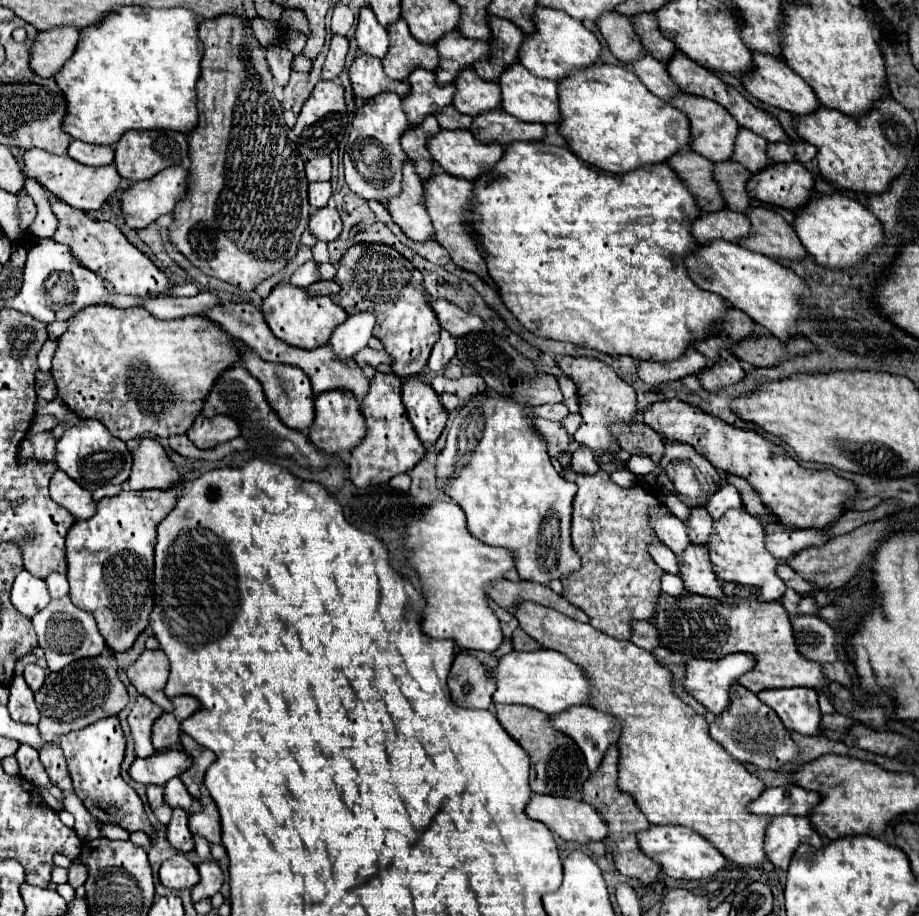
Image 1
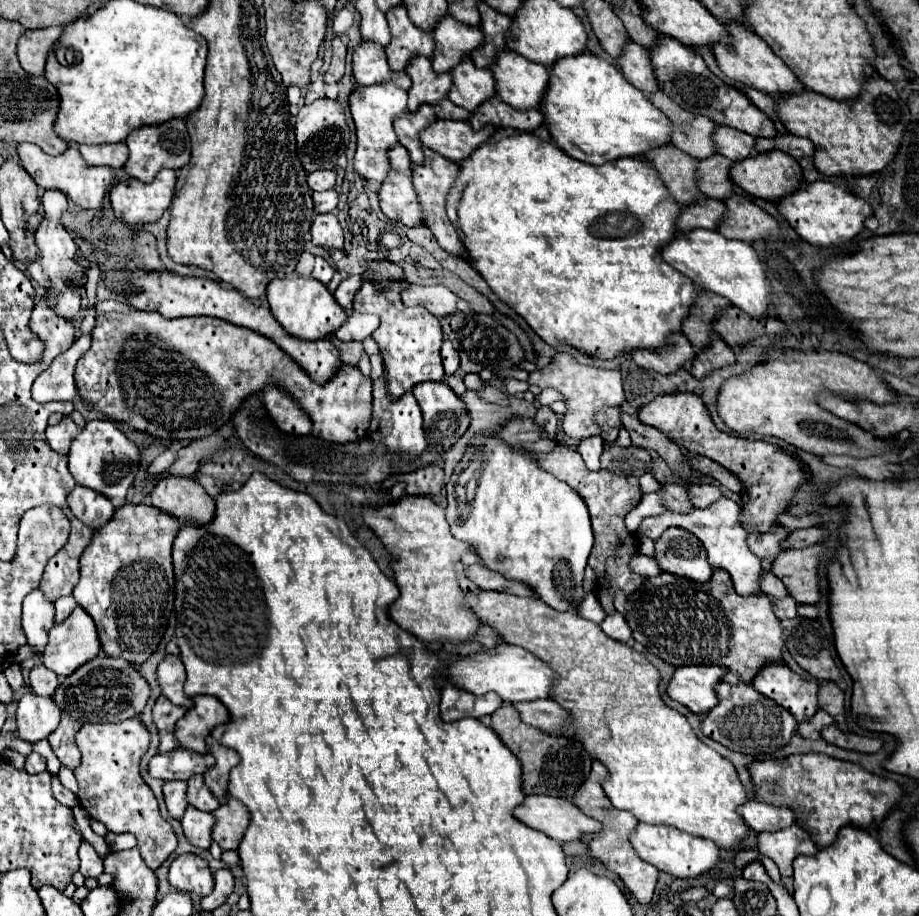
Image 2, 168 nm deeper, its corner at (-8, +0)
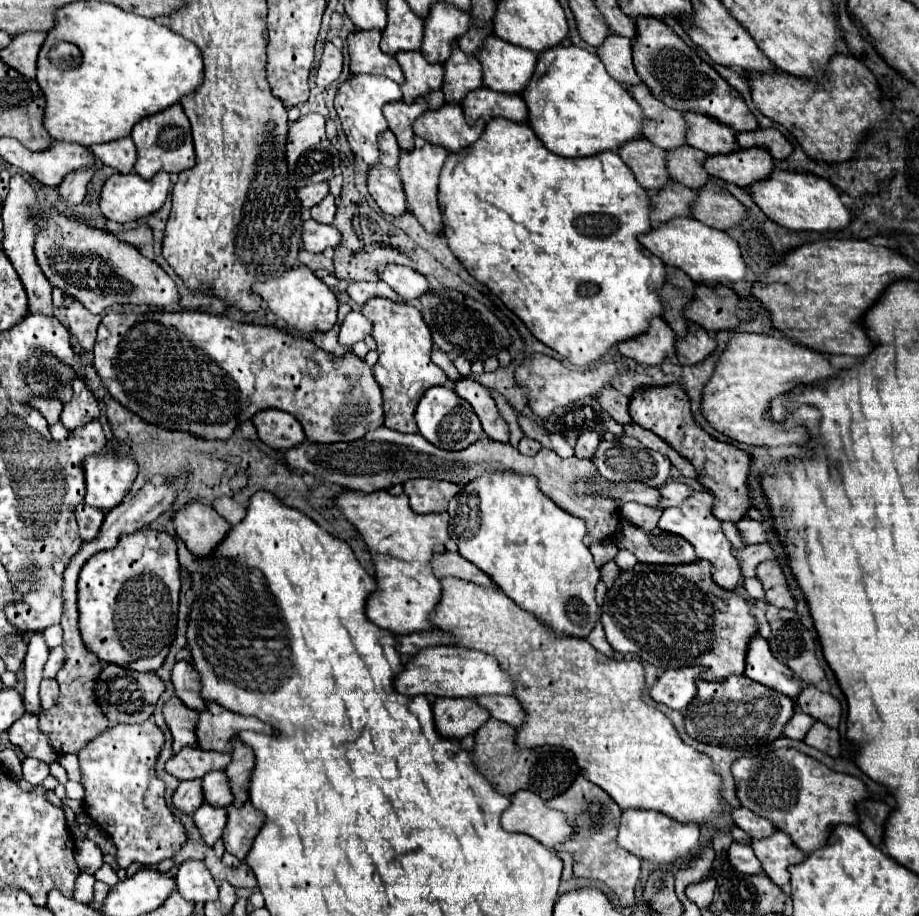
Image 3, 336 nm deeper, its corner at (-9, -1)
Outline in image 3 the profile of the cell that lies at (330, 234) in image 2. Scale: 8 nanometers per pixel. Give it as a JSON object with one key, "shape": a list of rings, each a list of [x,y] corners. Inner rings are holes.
{"shape":[[[306,220],[302,226],[302,244],[308,252],[324,252],[324,248],[340,244],[340,232],[332,224]]]}

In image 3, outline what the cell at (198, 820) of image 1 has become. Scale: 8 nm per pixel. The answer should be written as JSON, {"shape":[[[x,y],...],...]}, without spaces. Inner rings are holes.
{"shape":[[[246,802],[242,808],[236,808],[230,804],[226,808],[226,812],[228,812],[228,822],[226,822],[226,828],[222,834],[226,852],[244,860],[244,856],[248,854],[260,826],[264,822],[264,816],[258,810],[254,810],[250,802]]]}

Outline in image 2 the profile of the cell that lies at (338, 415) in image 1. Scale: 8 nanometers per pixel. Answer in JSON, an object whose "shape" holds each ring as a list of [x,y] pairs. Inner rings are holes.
{"shape":[[[107,313],[97,315],[91,349],[77,361],[75,383],[79,385],[79,395],[89,407],[109,415],[111,419],[125,421],[141,433],[149,433],[169,441],[193,441],[199,437],[209,437],[223,425],[227,425],[237,413],[239,405],[249,397],[265,389],[267,383],[275,383],[293,397],[293,401],[311,419],[311,435],[331,441],[347,443],[365,437],[371,421],[371,377],[365,377],[357,367],[343,365],[325,385],[315,383],[305,371],[283,351],[279,345],[261,333],[237,327],[215,317],[177,317],[163,319],[161,313]]]}

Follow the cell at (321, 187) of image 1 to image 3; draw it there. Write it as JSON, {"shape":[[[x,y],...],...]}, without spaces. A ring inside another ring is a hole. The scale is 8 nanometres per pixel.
{"shape":[[[328,194],[320,204],[312,206],[310,216],[312,216],[316,222],[320,222],[320,224],[332,224],[332,220],[334,220],[334,212],[336,212],[334,196]]]}

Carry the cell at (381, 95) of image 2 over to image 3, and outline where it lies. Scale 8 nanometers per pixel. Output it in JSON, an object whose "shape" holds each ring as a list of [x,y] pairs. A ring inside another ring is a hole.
{"shape":[[[352,76],[338,88],[338,94],[334,100],[338,118],[342,122],[342,128],[346,132],[352,152],[358,154],[368,166],[374,166],[378,162],[378,158],[380,158],[378,136],[384,130],[388,130],[388,122],[382,114],[382,108],[384,108],[384,104],[398,102],[398,100],[402,100],[402,90],[396,82],[392,82],[386,76]]]}

